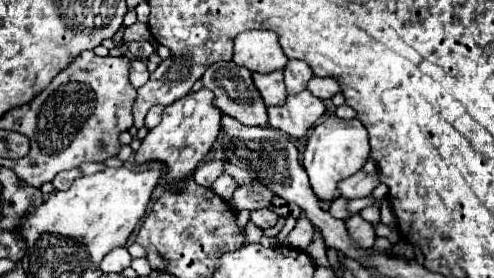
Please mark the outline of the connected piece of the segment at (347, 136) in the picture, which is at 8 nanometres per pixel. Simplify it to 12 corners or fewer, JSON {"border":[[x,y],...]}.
{"border":[[358,118],[314,126],[302,166],[314,194],[332,202],[336,182],[368,158]]}

